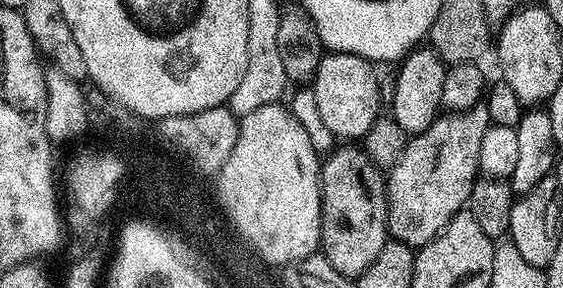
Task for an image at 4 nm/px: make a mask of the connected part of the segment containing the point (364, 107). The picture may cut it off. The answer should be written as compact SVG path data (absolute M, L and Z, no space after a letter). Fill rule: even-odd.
M325 53L310 89L318 96L318 112L322 112L326 128L330 128L337 139L363 139L366 131L381 117L382 107L378 100L378 80L373 63L357 54Z

